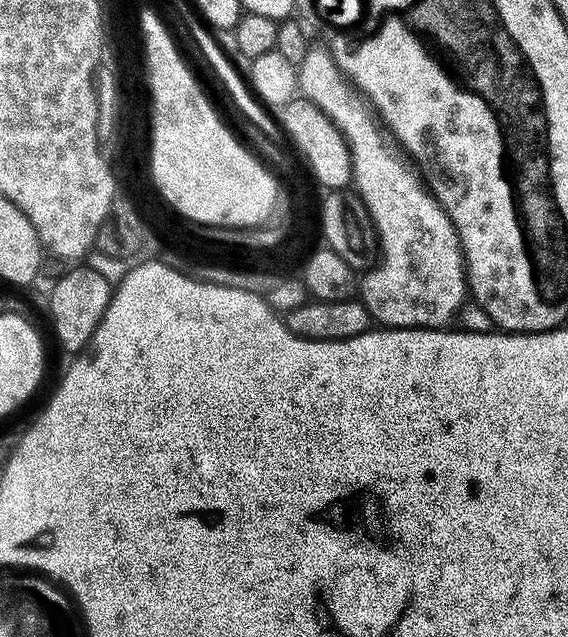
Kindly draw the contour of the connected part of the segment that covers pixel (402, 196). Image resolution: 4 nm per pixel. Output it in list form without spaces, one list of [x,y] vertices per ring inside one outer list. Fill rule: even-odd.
[[[316,46],[309,47],[306,58],[298,66],[298,92],[303,99],[314,102],[314,106],[318,106],[318,110],[325,112],[334,122],[334,126],[338,126],[338,130],[343,134],[345,142],[348,144],[348,149],[352,155],[352,184],[354,191],[359,196],[361,202],[366,206],[368,216],[372,220],[372,227],[376,229],[376,238],[378,241],[378,256],[379,259],[375,261],[363,273],[362,279],[358,284],[358,296],[363,300],[364,305],[368,308],[368,313],[372,315],[373,321],[377,325],[384,328],[434,328],[437,330],[444,330],[449,327],[448,324],[457,319],[460,315],[461,308],[464,307],[466,301],[469,299],[470,293],[468,291],[468,270],[464,263],[464,248],[460,244],[460,239],[456,233],[456,228],[452,225],[452,220],[446,214],[446,210],[437,202],[435,196],[432,195],[427,183],[422,179],[421,173],[416,172],[411,168],[413,165],[398,151],[397,145],[390,139],[389,133],[382,127],[381,121],[378,119],[375,111],[370,107],[367,100],[356,91],[355,87],[350,83],[347,76],[340,71],[340,67],[334,62],[331,51],[327,47],[316,48]]]

